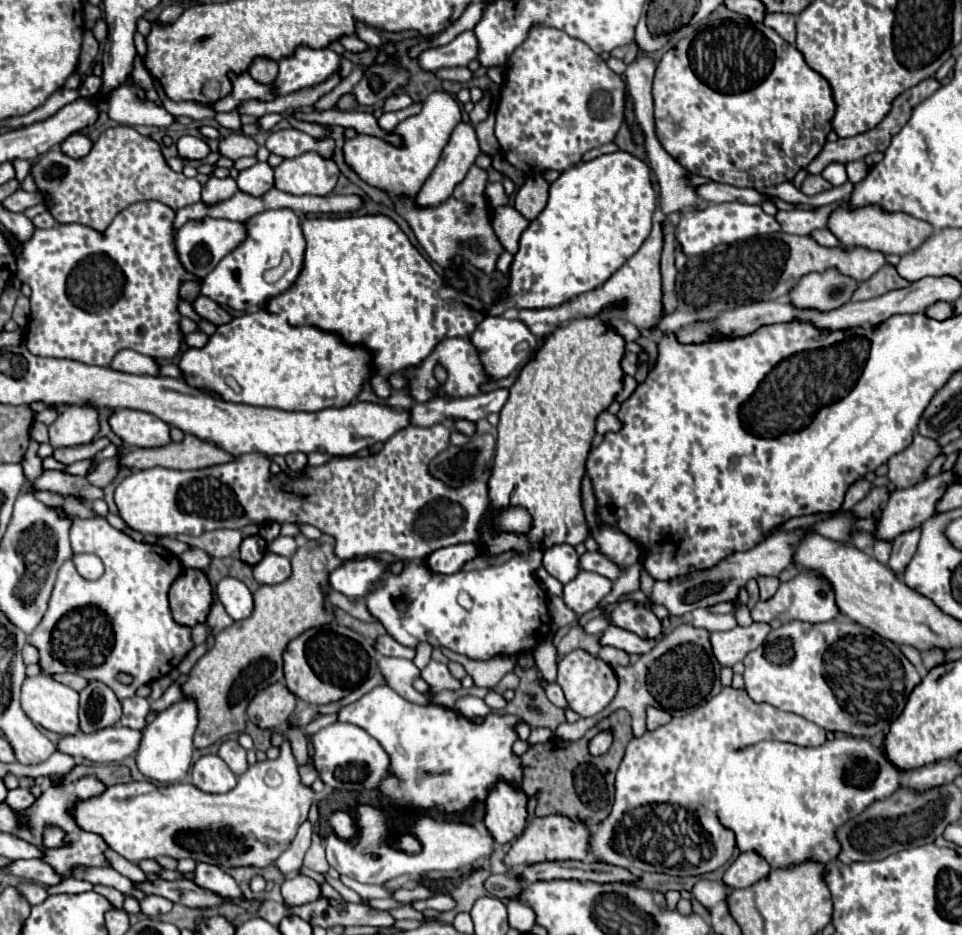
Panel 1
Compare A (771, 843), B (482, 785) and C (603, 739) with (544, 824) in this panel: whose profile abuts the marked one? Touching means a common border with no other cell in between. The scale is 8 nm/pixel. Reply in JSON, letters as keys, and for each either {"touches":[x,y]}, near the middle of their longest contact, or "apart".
{"A":{"touches":[590,843]},"B":"apart","C":"apart"}

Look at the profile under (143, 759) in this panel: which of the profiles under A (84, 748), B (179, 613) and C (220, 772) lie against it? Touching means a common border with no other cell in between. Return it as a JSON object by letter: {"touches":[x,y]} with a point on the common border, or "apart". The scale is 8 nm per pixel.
{"A":{"touches":[140,742]},"B":"apart","C":{"touches":[189,768]}}

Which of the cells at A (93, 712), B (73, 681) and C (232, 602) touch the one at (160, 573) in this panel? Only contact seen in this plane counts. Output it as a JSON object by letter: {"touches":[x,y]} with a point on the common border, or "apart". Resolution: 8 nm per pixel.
{"A":{"touches":[108,686]},"B":{"touches":[70,672]},"C":"apart"}

